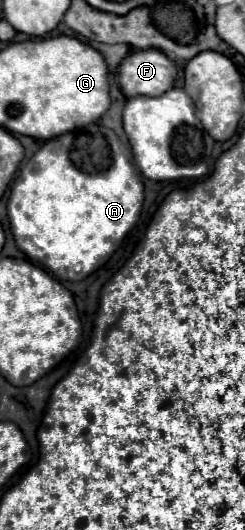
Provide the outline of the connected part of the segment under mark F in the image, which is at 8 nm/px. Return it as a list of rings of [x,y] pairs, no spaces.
[[[133,50],[119,64],[119,84],[127,98],[161,96],[175,80],[175,64],[159,50]]]

